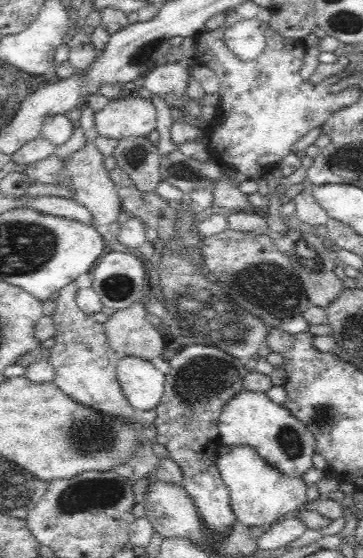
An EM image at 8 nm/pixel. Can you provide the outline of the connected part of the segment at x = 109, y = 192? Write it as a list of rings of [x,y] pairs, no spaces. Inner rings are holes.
[[[86,142],[78,151],[70,154],[67,160],[62,160],[62,168],[51,186],[66,187],[71,192],[71,198],[84,208],[88,209],[94,217],[96,225],[112,225],[117,223],[121,213],[121,198],[116,183],[111,177],[110,170],[104,166],[105,156],[92,142]]]

